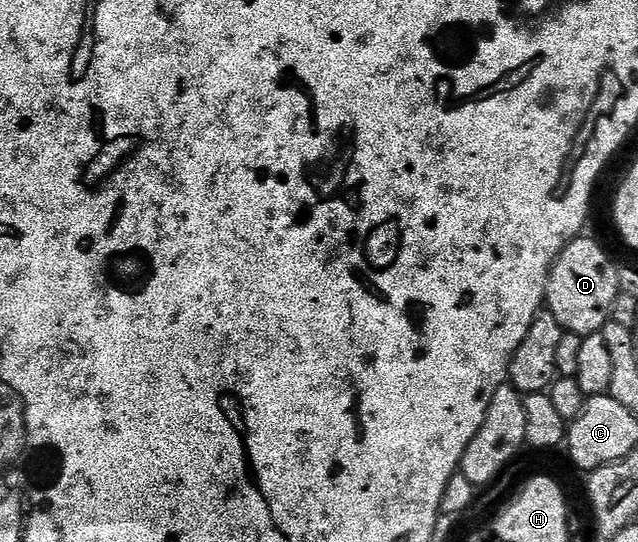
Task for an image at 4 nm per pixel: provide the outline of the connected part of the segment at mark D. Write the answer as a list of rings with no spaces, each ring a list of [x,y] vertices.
[[[582,239],[571,240],[550,268],[544,304],[563,330],[584,337],[601,332],[608,323],[612,316],[610,311],[620,297],[620,289],[619,265],[610,261],[609,254],[596,241]]]

